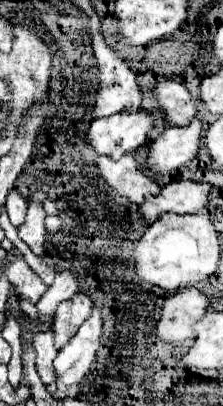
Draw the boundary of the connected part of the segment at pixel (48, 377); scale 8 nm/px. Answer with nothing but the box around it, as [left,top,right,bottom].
[32,332,56,384]

